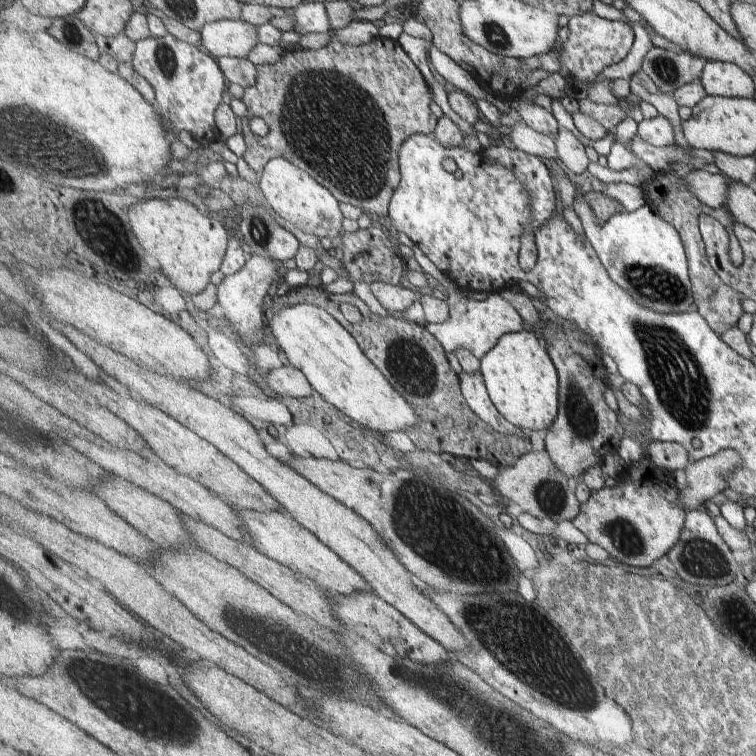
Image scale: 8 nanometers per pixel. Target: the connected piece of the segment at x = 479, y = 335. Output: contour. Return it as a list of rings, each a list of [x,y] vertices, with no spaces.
[[[416,249],[416,258],[422,266],[424,273],[432,280],[436,280],[448,293],[448,304],[450,307],[450,318],[444,324],[431,323],[426,326],[429,332],[433,334],[443,344],[443,348],[447,352],[459,350],[459,348],[467,348],[471,350],[477,358],[482,359],[489,351],[503,338],[505,334],[523,332],[523,316],[506,297],[501,293],[489,293],[489,298],[485,300],[467,300],[465,296],[461,296],[458,286],[453,280],[445,275],[426,255]]]

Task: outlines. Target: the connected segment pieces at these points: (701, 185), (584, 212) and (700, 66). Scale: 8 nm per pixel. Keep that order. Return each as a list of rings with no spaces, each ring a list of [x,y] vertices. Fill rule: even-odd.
[[[696,168],[691,174],[683,178],[687,188],[707,206],[713,209],[726,208],[727,192],[733,180],[724,174],[711,174],[705,169]]]
[[[583,195],[575,200],[583,202],[581,205],[575,203],[574,208],[580,214],[586,236],[597,250],[605,270],[615,284],[625,288],[637,300],[637,304],[665,314],[687,312],[696,304],[688,253],[679,230],[673,224],[661,218],[649,204],[633,212],[625,210],[603,224],[595,214],[590,214]]]
[[[653,47],[645,56],[643,71],[659,91],[675,94],[681,86],[700,80],[707,61],[689,53]]]

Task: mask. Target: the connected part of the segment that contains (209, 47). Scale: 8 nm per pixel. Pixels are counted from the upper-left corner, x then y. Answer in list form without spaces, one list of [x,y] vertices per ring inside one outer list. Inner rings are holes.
[[[225,18],[208,23],[199,30],[202,37],[200,47],[218,60],[225,57],[246,59],[249,52],[259,44],[256,28],[240,18]]]

